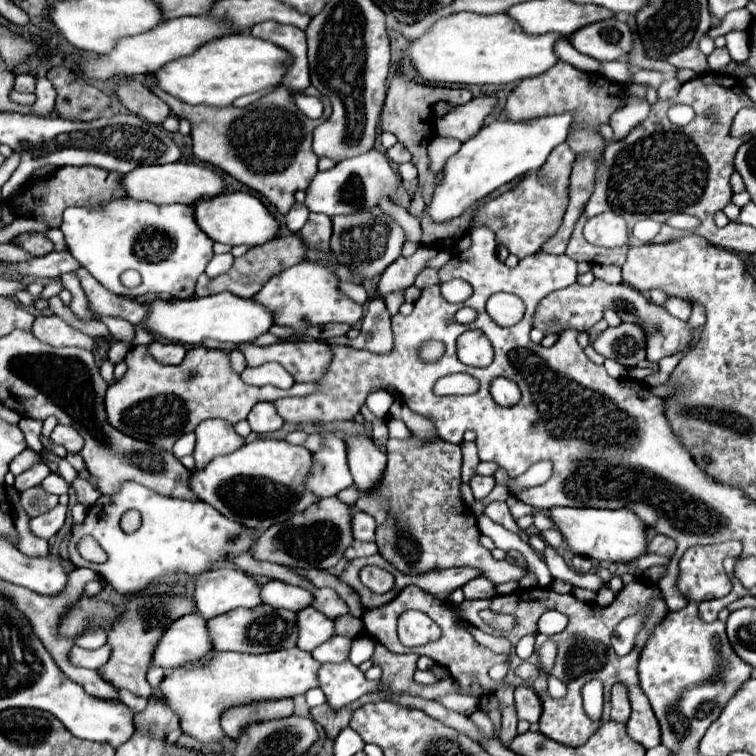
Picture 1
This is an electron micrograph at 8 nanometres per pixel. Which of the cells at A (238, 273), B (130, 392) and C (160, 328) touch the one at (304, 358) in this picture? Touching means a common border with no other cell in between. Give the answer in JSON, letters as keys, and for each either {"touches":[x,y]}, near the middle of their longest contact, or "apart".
{"A":"apart","B":{"touches":[213,348]},"C":{"touches":[224,341]}}

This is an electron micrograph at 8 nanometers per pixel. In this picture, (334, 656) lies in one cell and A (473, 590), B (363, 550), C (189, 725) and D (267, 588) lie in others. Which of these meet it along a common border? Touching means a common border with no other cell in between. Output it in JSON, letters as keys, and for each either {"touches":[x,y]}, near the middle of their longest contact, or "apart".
{"A":"apart","B":"apart","C":{"touches":[315,658]},"D":"apart"}

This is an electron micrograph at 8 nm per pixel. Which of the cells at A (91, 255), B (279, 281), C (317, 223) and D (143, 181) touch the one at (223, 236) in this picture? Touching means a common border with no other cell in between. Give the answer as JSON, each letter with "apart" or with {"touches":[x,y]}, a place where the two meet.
{"A":{"touches":[200,227]},"B":"apart","C":"apart","D":{"touches":[210,198]}}

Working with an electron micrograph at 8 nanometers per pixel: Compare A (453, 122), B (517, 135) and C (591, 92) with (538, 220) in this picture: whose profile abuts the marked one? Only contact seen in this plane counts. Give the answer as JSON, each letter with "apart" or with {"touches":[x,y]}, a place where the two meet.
{"A":"apart","B":{"touches":[545,160]},"C":{"touches":[568,192]}}

